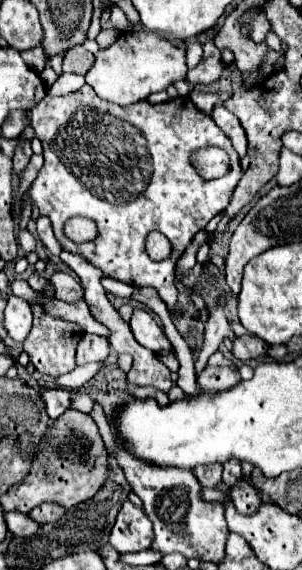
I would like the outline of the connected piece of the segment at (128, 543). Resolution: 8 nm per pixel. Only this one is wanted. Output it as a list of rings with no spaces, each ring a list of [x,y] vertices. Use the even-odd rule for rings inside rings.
[[[130,500],[124,502],[118,512],[116,524],[110,534],[110,544],[118,552],[142,552],[154,542],[154,530],[142,508],[136,508]]]

